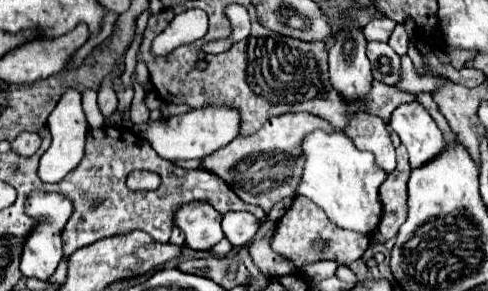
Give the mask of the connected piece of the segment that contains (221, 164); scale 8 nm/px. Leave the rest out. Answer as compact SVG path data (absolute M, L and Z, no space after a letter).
M293 112L269 118L257 134L237 136L231 144L207 156L201 168L209 168L211 172L221 176L237 192L241 200L245 200L247 204L261 206L265 214L269 214L277 202L295 196L305 164L301 142L303 136L311 134L313 130L333 132L333 126L325 118L313 116L309 112Z

